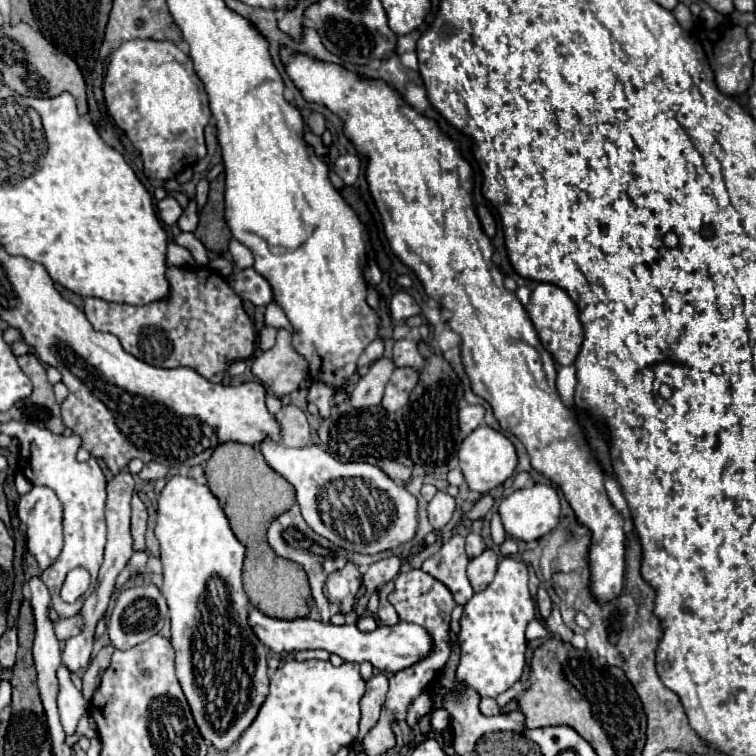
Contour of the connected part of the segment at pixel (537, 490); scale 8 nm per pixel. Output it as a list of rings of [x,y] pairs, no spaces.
[[[535,483],[531,487],[515,489],[511,495],[507,495],[499,505],[499,513],[501,513],[501,521],[503,521],[503,527],[509,537],[533,541],[533,539],[547,535],[549,531],[553,531],[557,527],[561,503],[559,503],[559,495],[557,495],[555,487]]]

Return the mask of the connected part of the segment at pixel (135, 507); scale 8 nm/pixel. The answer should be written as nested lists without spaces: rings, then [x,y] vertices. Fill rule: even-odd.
[[[133,495],[131,501],[131,535],[135,541],[135,549],[145,549],[145,527],[147,527],[147,509],[139,495]]]

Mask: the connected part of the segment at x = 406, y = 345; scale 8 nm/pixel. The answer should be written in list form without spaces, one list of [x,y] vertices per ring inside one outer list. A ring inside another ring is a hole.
[[[409,339],[395,341],[395,345],[393,345],[393,361],[395,361],[397,367],[409,365],[409,367],[413,367],[417,371],[421,371],[423,363],[425,363],[423,357],[417,351],[417,343],[409,341]]]

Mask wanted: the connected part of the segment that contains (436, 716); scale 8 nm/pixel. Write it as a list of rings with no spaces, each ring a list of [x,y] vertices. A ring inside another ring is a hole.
[[[437,709],[433,713],[433,719],[431,719],[431,725],[433,725],[433,731],[443,731],[447,725],[449,725],[449,713],[445,709]]]

